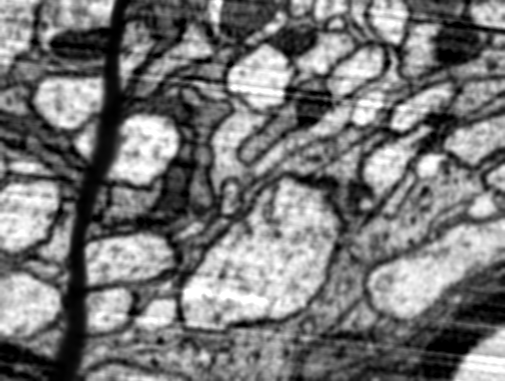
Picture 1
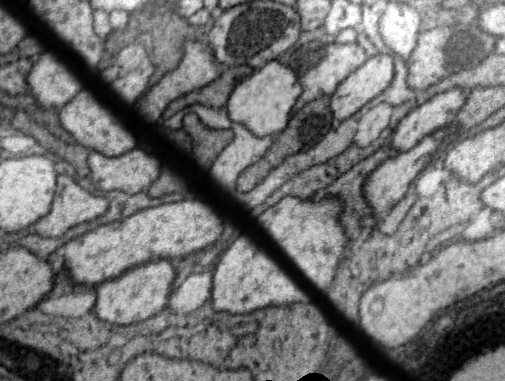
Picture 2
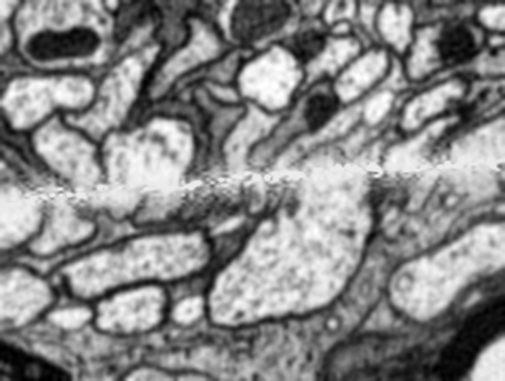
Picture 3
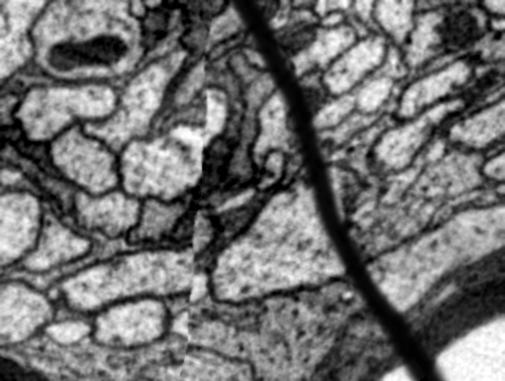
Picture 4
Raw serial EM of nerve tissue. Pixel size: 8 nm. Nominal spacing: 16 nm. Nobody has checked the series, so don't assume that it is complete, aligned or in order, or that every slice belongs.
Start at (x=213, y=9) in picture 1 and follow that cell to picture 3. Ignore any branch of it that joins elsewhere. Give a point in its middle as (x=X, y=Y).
(x=256, y=18)

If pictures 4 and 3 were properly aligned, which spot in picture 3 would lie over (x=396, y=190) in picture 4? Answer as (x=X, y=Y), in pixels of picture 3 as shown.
(x=418, y=196)

